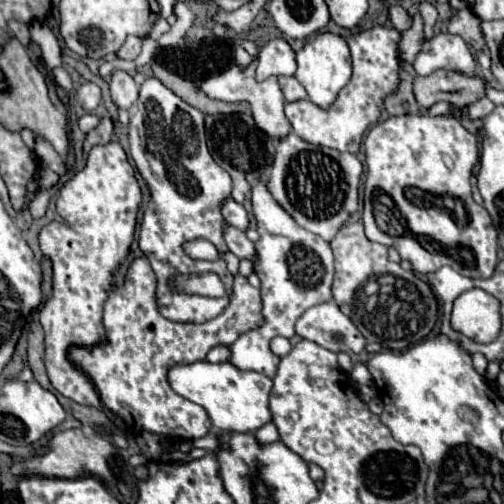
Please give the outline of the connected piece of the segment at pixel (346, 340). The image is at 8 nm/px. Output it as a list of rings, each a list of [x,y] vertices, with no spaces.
[[[333,300],[309,308],[297,320],[295,330],[301,338],[311,340],[331,352],[359,354],[365,348],[365,338]]]

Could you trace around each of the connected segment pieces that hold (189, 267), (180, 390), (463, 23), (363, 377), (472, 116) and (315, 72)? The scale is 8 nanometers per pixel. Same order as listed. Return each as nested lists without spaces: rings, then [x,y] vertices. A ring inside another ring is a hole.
[[[147,78],[141,86],[137,112],[131,116],[129,126],[135,126],[137,134],[133,138],[129,136],[131,156],[139,174],[149,186],[149,206],[143,212],[139,248],[157,274],[155,298],[159,312],[173,322],[207,322],[227,308],[233,286],[233,274],[227,270],[223,260],[227,244],[223,240],[225,220],[221,216],[221,204],[231,196],[231,176],[211,158],[207,150],[205,114],[185,104],[155,78]],[[193,238],[205,238],[213,242],[219,250],[219,258],[215,262],[191,260],[181,246]],[[195,272],[215,272],[223,280],[227,294],[223,298],[205,298],[171,292],[171,276]]]
[[[199,360],[195,364],[173,366],[169,370],[169,384],[179,396],[203,406],[213,428],[221,432],[255,432],[273,420],[269,410],[269,392],[273,382],[259,372],[243,372],[227,362],[211,364]]]
[[[463,8],[463,10],[455,12],[449,18],[447,28],[449,28],[451,34],[459,34],[465,40],[465,44],[473,46],[475,50],[487,50],[485,38],[483,38],[481,28],[479,28],[479,18],[469,8]]]
[[[355,362],[353,370],[349,372],[349,376],[357,384],[367,384],[367,386],[373,384],[373,378],[371,378],[371,374],[369,374],[369,370],[367,370],[367,366],[363,362]]]
[[[479,98],[479,100],[475,100],[475,102],[471,102],[471,104],[467,106],[467,116],[469,116],[469,120],[481,120],[481,118],[485,118],[493,108],[495,108],[495,104],[493,104],[491,100]]]
[[[331,32],[319,34],[309,44],[305,44],[305,48],[301,52],[297,52],[295,62],[297,62],[295,78],[307,90],[309,100],[323,110],[331,108],[331,104],[337,100],[339,90],[351,78],[351,54],[349,54],[349,46],[347,46],[345,38],[331,34]]]

